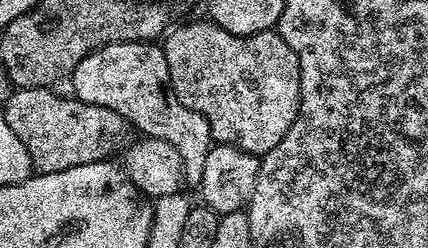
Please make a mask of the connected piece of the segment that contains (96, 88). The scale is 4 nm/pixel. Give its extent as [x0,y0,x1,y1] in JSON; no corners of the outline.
[70,41,213,189]

